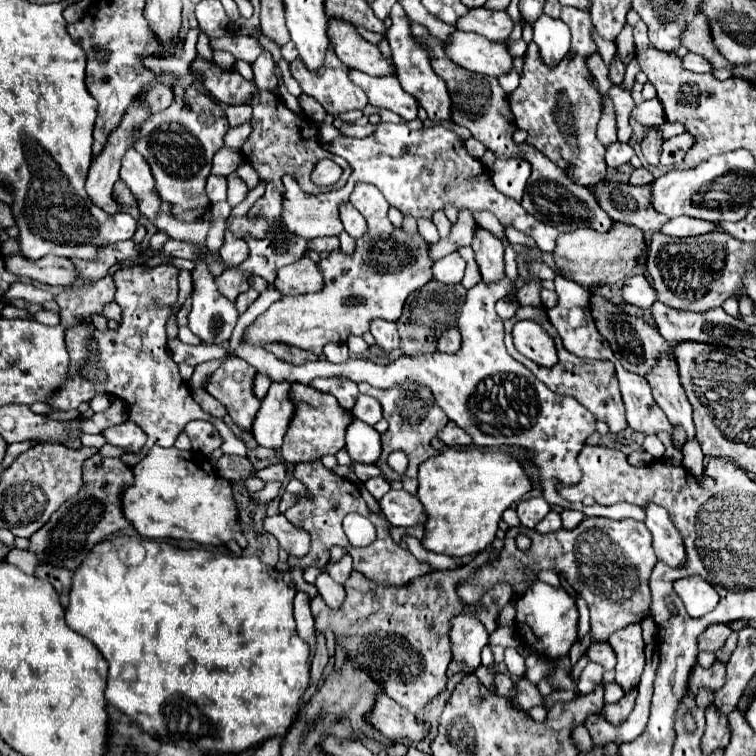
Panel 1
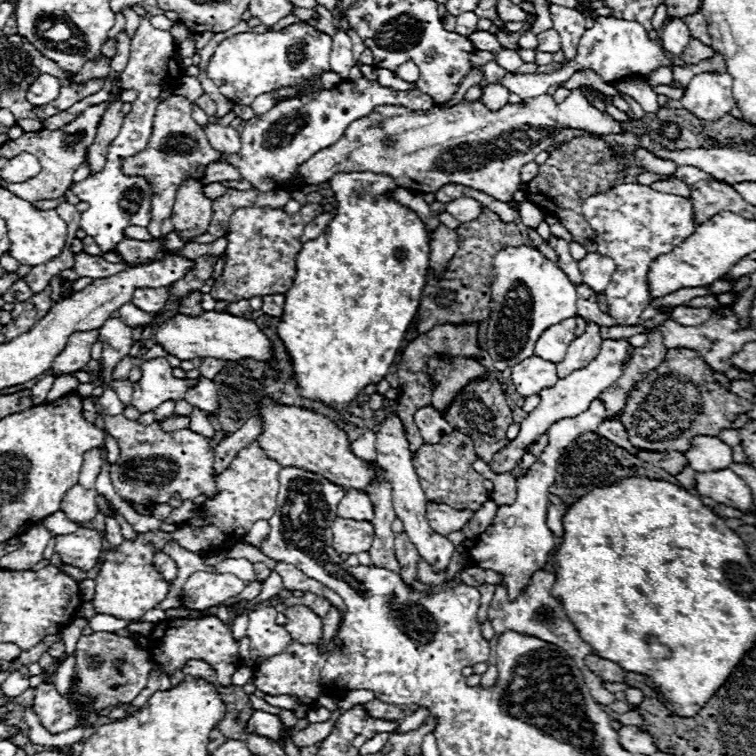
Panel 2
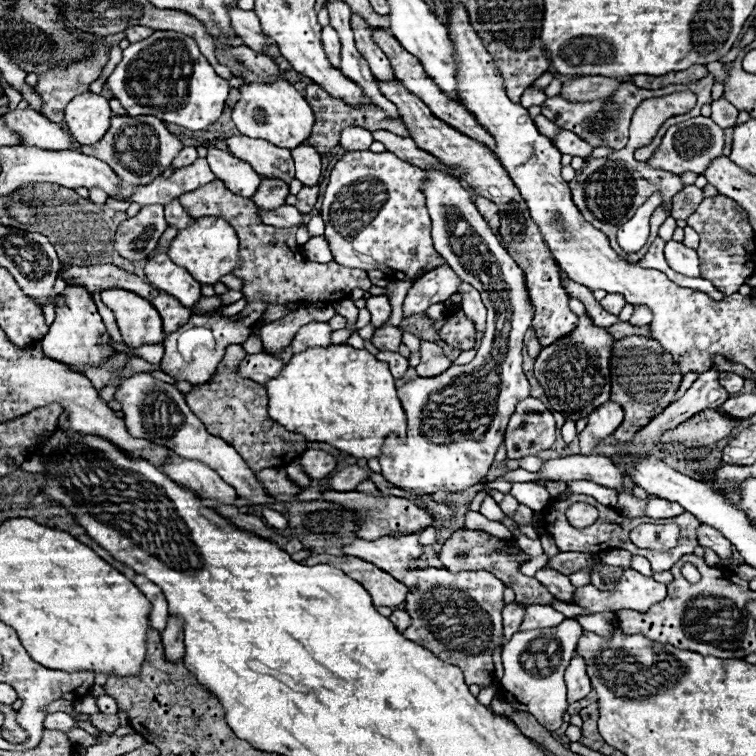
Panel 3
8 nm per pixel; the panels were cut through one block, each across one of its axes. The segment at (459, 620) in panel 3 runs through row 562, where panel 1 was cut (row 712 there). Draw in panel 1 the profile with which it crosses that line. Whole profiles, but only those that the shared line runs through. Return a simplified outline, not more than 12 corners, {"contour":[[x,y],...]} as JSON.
{"contour":[[386,694],[368,718],[394,740],[422,742],[431,725],[421,723]]}

